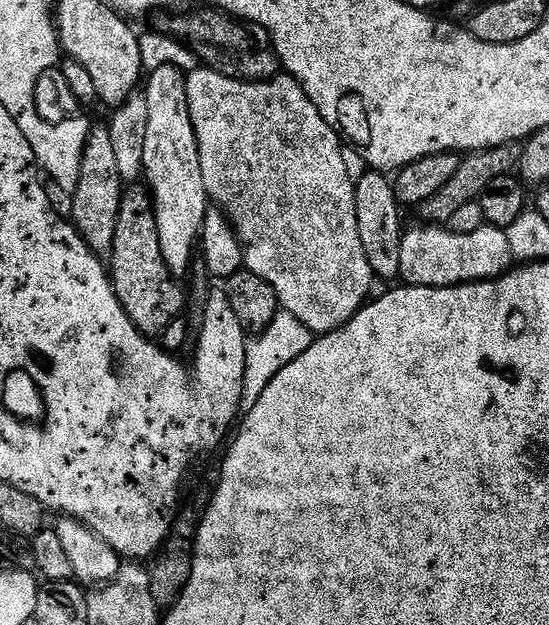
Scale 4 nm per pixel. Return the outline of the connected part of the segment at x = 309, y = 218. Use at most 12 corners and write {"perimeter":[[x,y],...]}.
{"perimeter":[[188,71],[208,197],[312,334],[372,295],[340,133]]}

